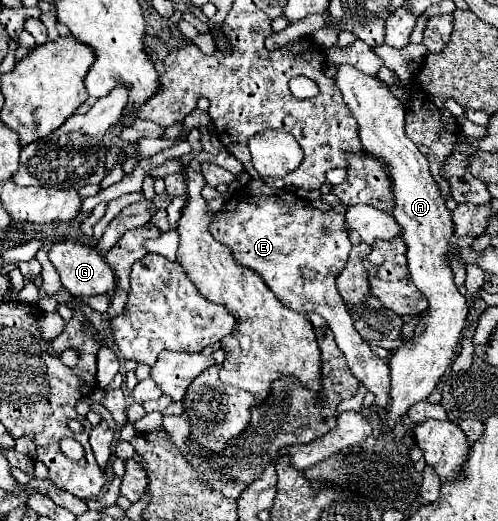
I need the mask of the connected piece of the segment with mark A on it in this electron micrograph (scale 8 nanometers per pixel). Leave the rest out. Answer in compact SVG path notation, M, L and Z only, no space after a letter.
M339 65L335 83L357 119L365 151L385 165L385 171L391 179L391 191L395 195L393 217L397 223L401 223L403 241L407 245L407 269L411 273L411 281L429 299L429 309L421 313L411 343L401 345L389 359L391 403L385 411L385 423L389 429L393 429L397 421L407 415L411 405L425 401L439 385L441 375L453 361L455 345L459 343L467 321L467 303L465 297L457 291L453 271L449 267L449 239L453 235L453 219L451 211L445 207L439 185L429 171L427 157L405 135L405 107L391 95L389 87L351 65Z

